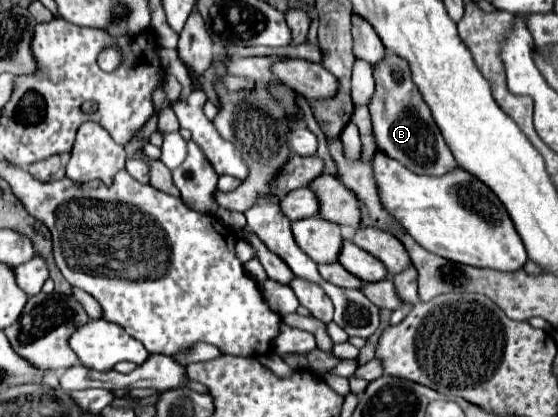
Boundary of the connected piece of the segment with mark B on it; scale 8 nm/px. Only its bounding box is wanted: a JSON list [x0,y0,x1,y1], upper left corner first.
[369,51,455,175]

